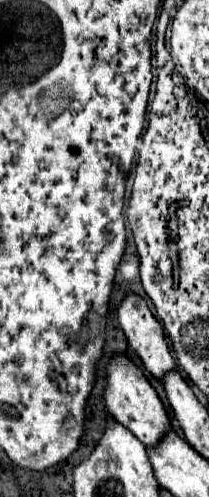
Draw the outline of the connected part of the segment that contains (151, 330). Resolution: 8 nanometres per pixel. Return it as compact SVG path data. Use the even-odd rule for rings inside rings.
M126 293L120 307L118 307L118 321L120 321L120 327L124 329L126 337L128 337L128 343L130 347L136 351L136 355L142 359L144 367L156 377L156 379L162 379L162 375L170 369L174 369L174 359L170 355L170 349L168 349L168 343L164 339L164 327L160 325L160 321L150 313L150 307L146 303L144 297L140 297L138 293Z

